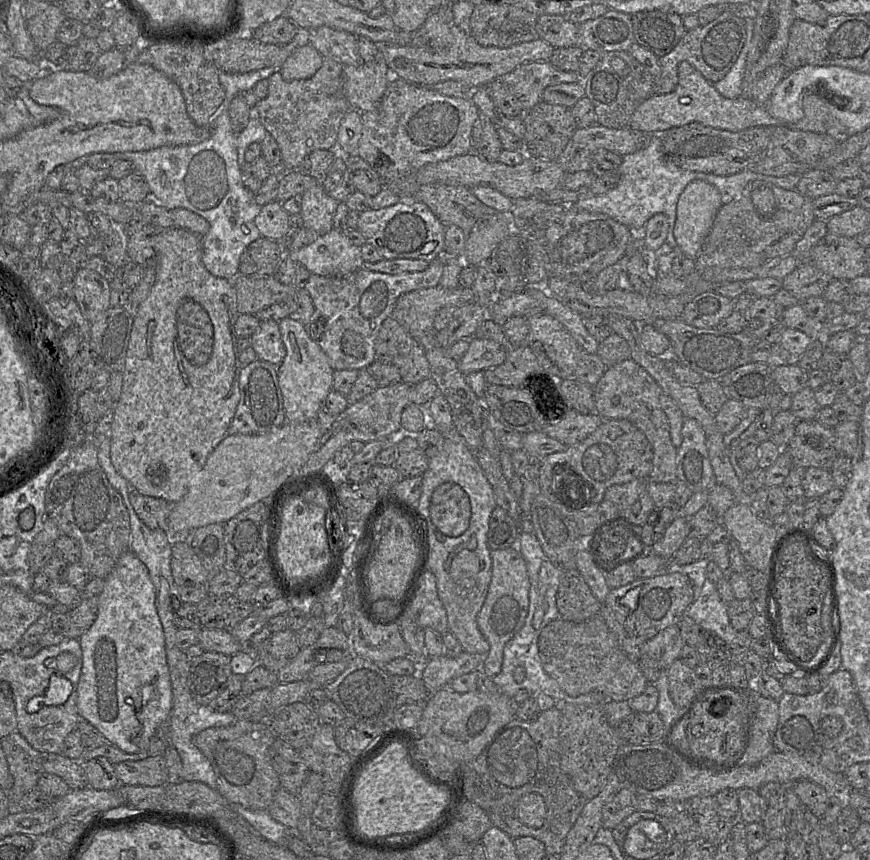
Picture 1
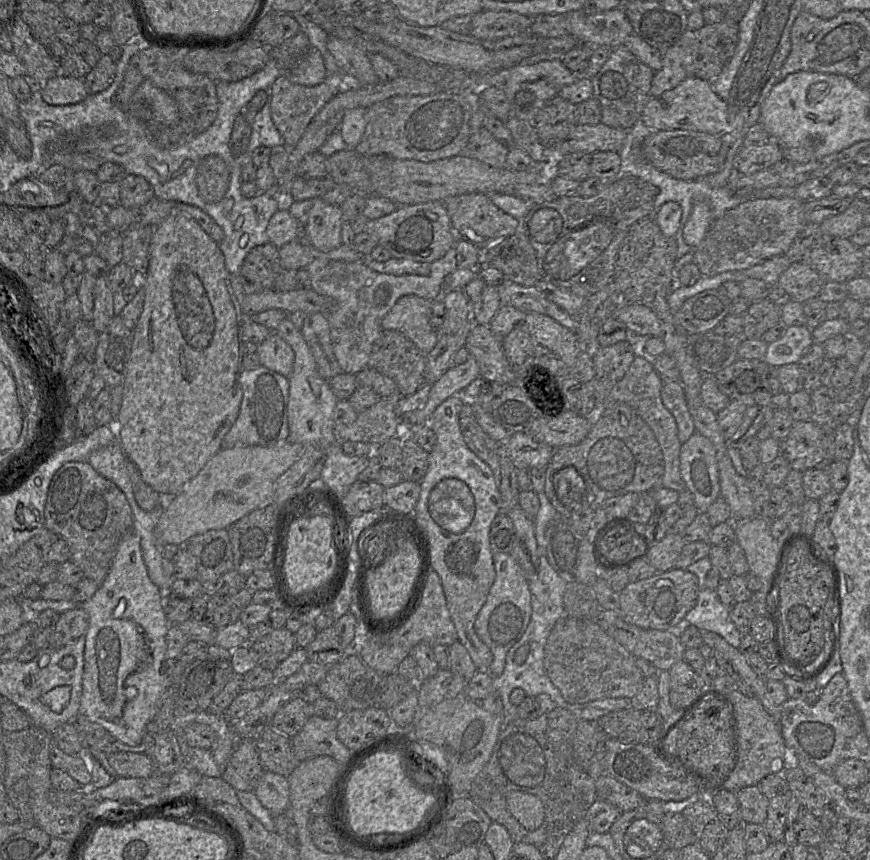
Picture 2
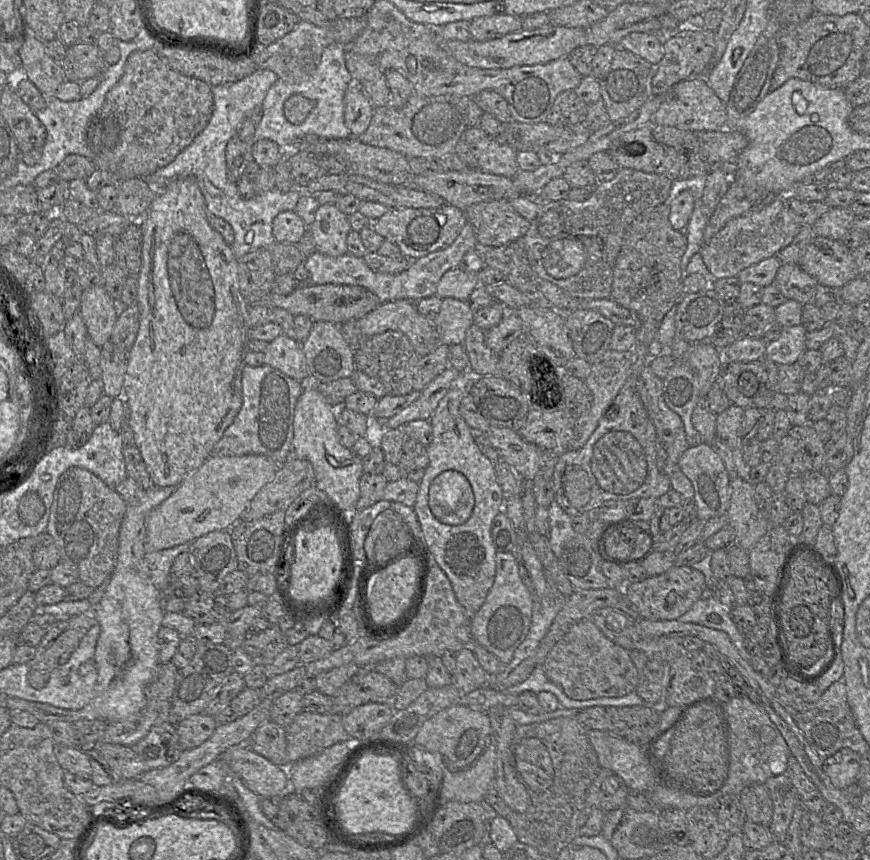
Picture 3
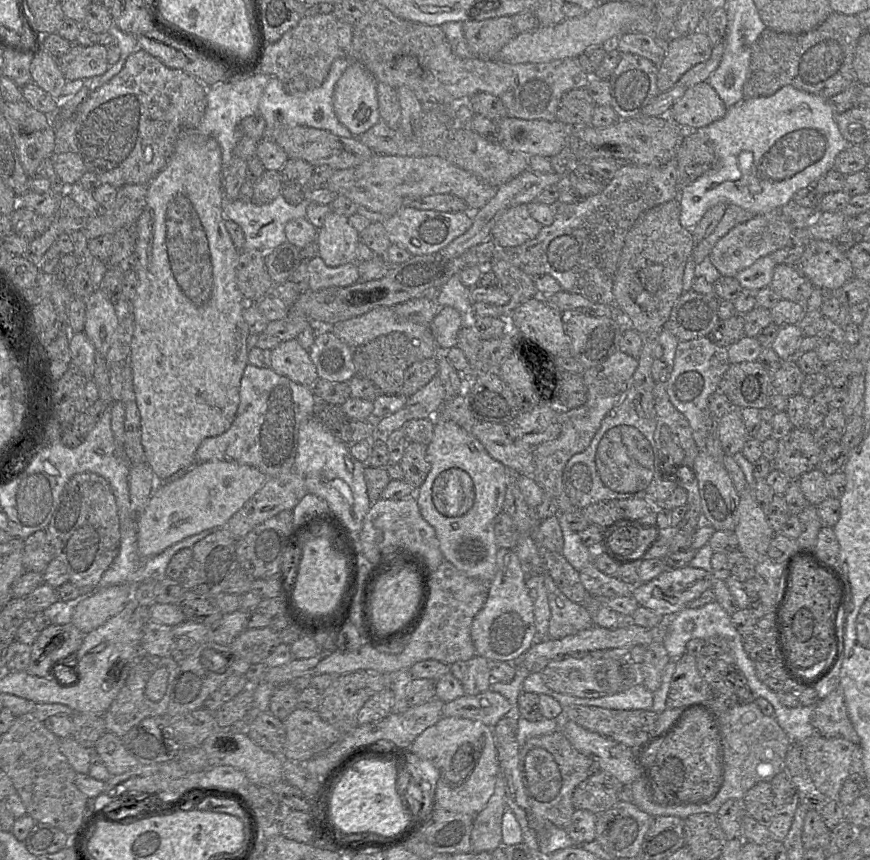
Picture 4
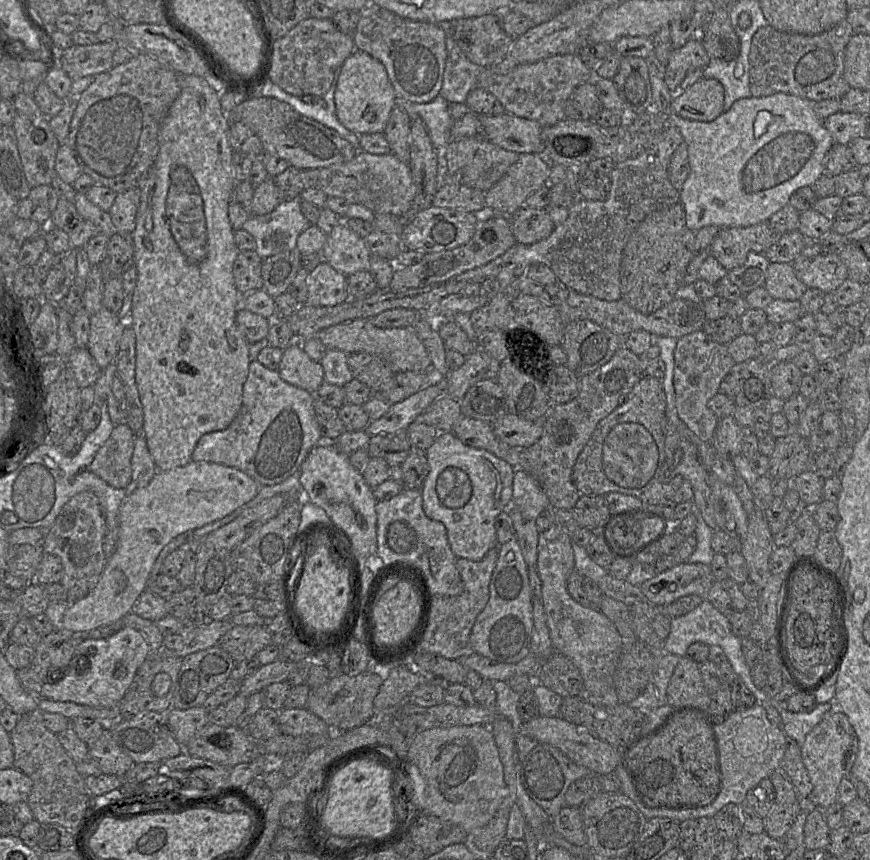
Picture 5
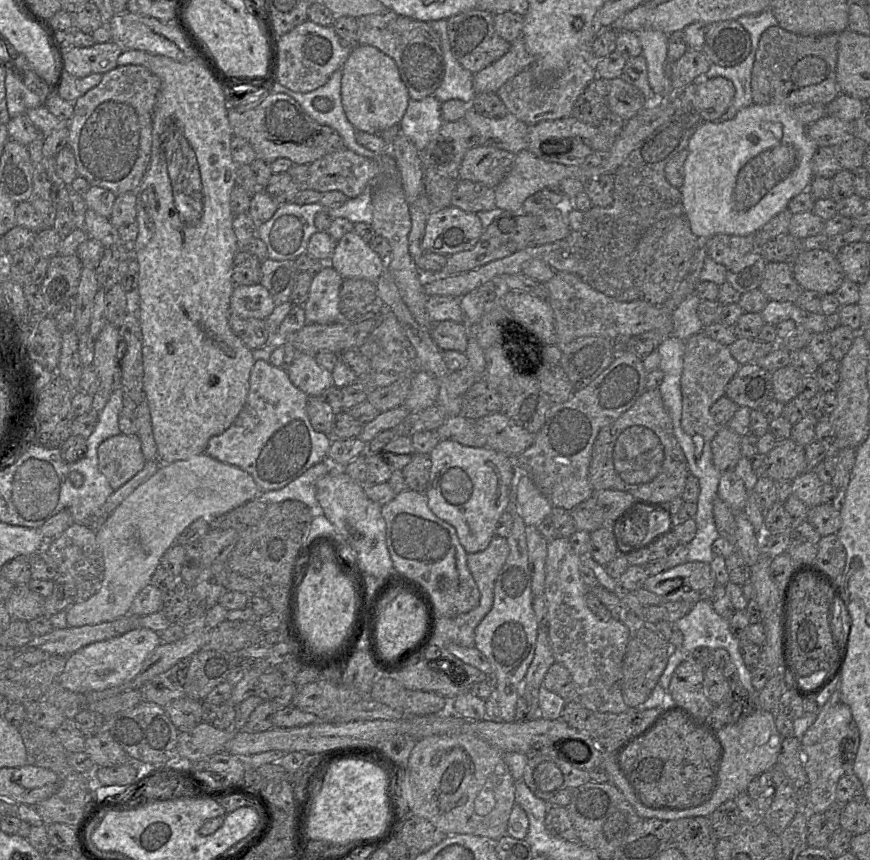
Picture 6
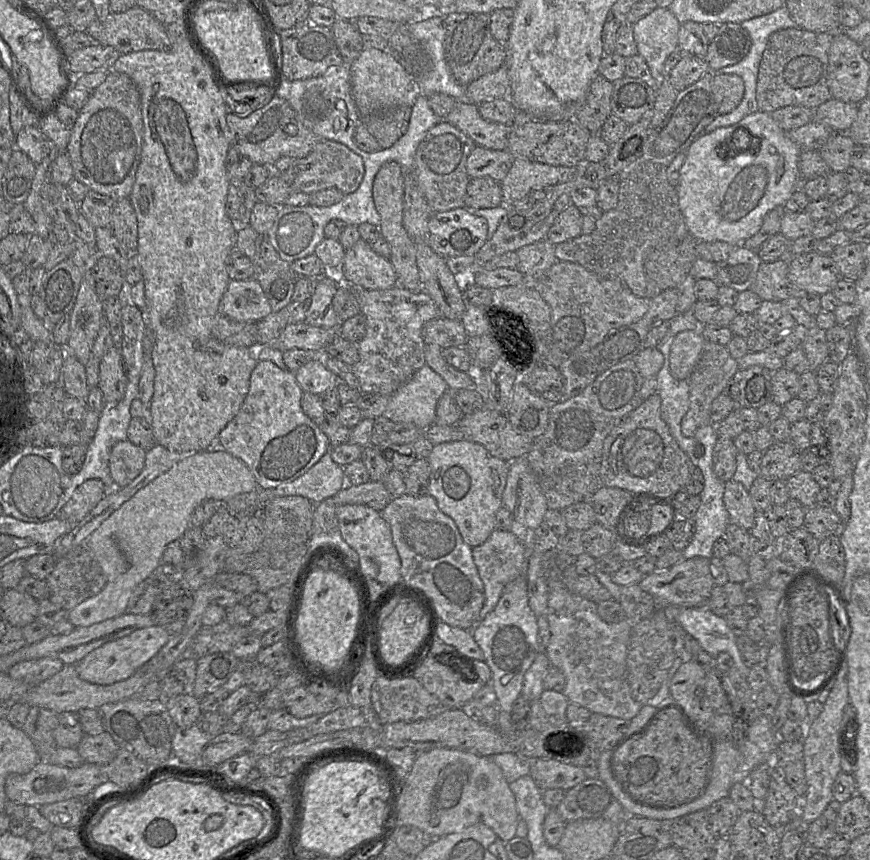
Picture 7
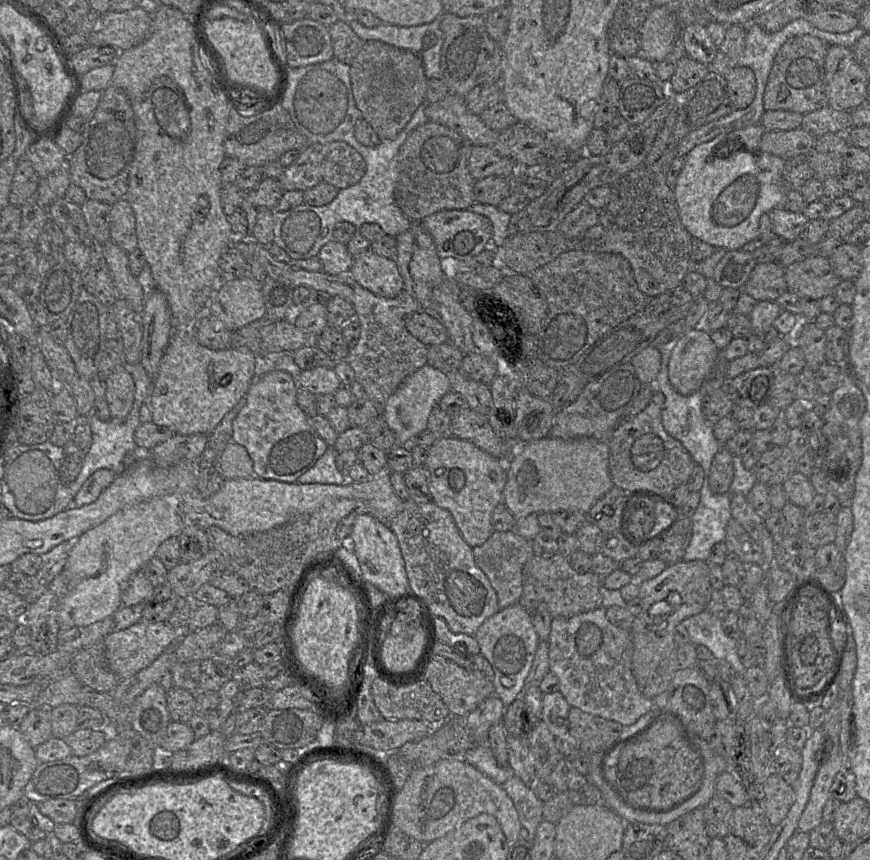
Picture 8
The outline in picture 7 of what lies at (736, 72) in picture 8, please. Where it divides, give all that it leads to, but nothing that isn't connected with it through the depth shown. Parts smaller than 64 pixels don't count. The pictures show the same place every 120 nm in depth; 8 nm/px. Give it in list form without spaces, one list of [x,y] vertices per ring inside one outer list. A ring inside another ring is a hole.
[[[715,73],[713,94],[718,114],[727,114],[741,103],[745,92],[743,79],[736,74]]]

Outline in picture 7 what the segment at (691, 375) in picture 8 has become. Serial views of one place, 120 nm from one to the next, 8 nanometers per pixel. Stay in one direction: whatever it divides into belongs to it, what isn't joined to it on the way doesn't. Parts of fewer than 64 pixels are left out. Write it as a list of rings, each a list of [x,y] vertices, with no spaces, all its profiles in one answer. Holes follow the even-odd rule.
[[[683,331],[674,338],[670,350],[670,373],[677,380],[686,380],[693,373],[705,343],[700,331]]]

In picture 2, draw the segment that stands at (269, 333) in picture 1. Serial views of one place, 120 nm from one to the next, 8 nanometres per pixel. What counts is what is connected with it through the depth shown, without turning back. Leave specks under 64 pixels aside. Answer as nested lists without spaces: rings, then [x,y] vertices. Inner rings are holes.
[[[276,332],[261,342],[256,353],[260,364],[285,377],[293,370],[295,354],[292,347]]]

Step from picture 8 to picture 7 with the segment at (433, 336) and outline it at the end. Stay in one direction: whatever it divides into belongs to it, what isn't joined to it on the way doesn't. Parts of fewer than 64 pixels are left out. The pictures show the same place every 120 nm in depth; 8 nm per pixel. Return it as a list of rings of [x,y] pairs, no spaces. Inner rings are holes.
[[[438,317],[430,320],[423,326],[423,336],[426,343],[448,347],[465,347],[468,340],[465,328],[460,320],[449,320]]]

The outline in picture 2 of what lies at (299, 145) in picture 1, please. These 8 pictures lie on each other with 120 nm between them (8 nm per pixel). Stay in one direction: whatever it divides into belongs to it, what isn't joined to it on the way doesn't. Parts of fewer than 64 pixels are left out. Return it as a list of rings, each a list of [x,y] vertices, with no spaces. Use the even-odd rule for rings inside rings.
[[[282,73],[274,81],[269,89],[271,118],[286,147],[292,149],[298,144],[314,116],[344,88],[345,83],[345,74],[327,75],[322,83],[314,86],[292,83],[286,73]]]

